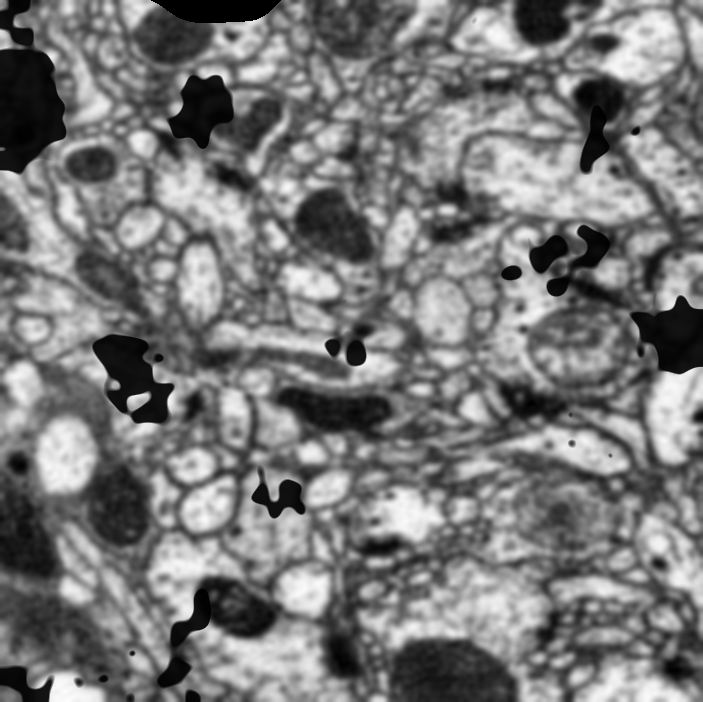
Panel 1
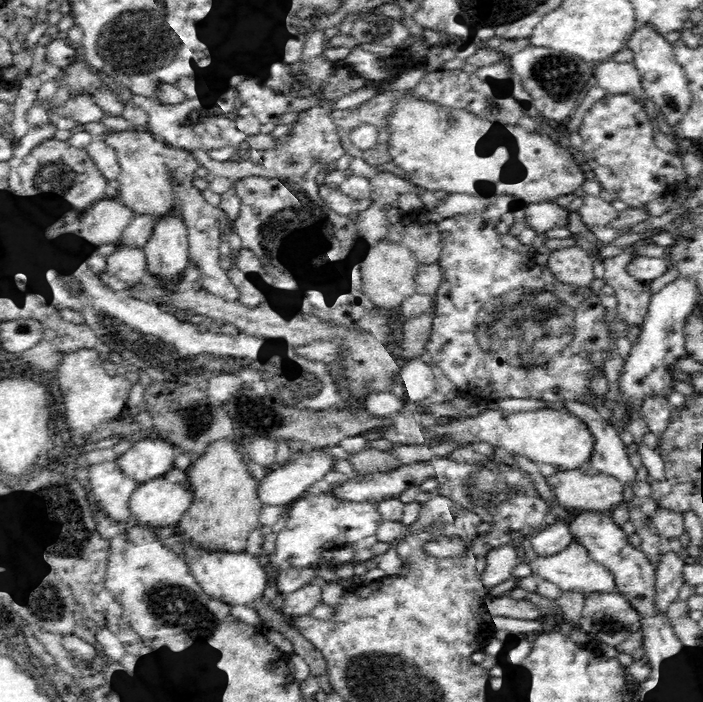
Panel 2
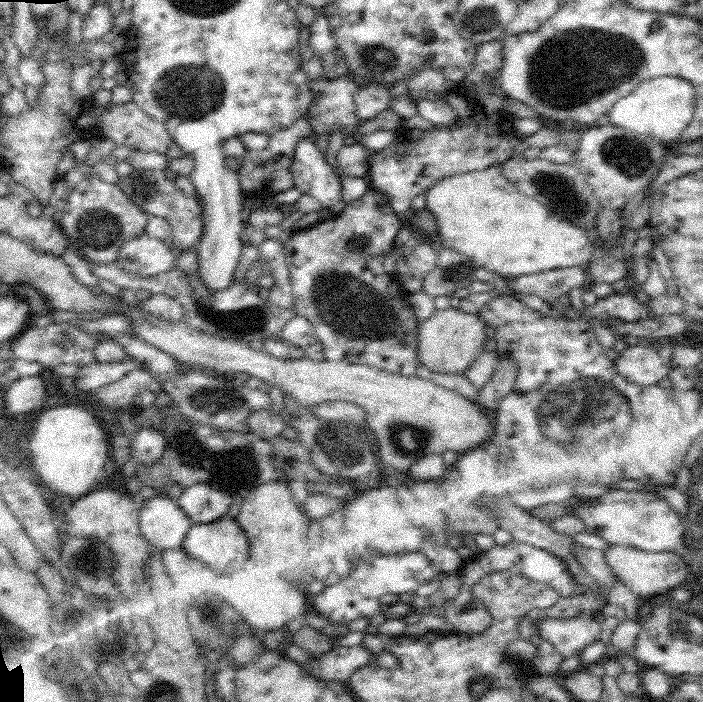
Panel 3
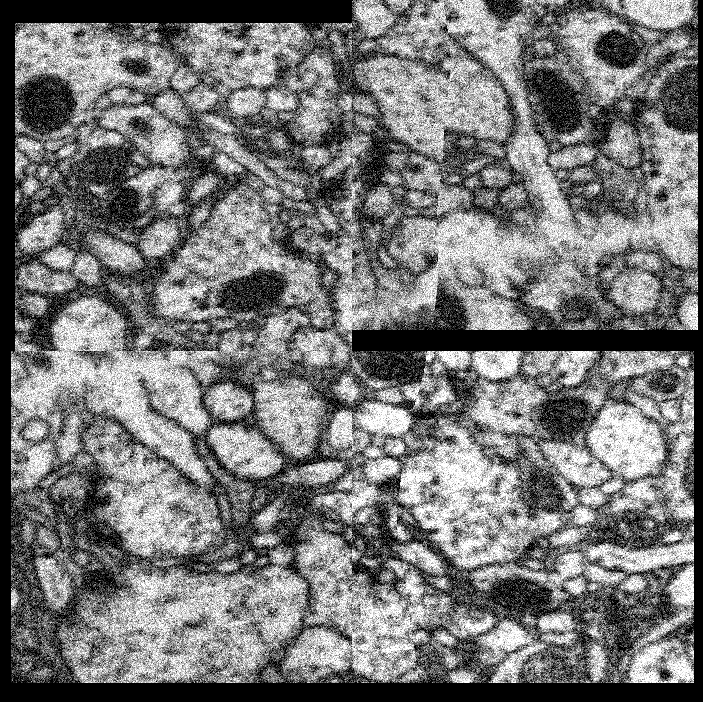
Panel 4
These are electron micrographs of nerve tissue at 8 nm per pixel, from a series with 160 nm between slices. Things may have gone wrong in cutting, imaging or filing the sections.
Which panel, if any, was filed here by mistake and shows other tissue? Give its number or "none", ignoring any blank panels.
none

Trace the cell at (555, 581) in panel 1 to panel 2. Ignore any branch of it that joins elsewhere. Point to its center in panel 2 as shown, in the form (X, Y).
(574, 571)

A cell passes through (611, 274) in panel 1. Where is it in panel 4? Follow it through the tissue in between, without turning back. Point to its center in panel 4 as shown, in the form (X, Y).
(636, 291)

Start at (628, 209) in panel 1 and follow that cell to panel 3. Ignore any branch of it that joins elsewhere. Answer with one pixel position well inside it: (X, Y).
(479, 214)

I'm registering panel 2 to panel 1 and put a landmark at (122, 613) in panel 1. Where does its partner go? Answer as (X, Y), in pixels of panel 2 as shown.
(64, 619)

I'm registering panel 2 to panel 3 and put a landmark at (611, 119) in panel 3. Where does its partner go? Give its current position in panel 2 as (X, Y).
(543, 30)

